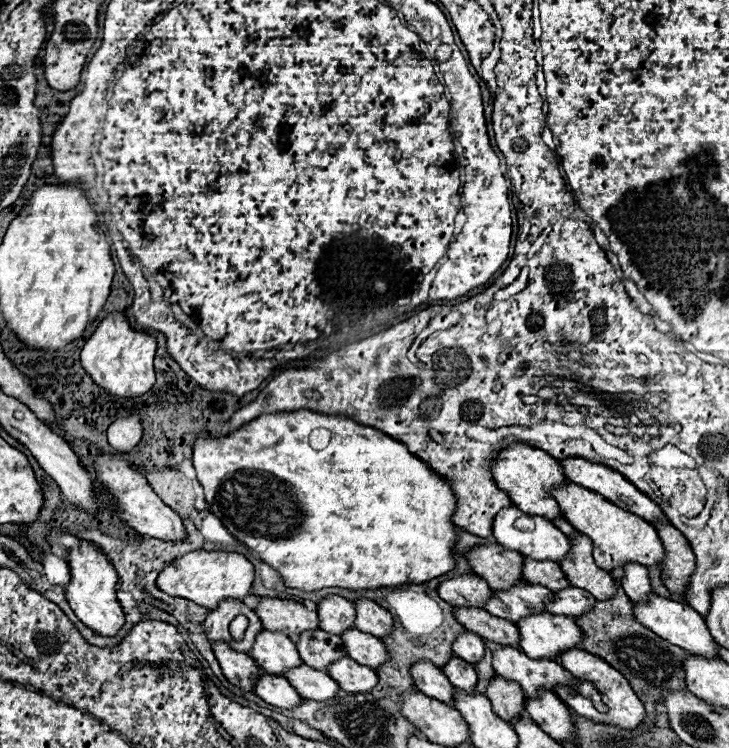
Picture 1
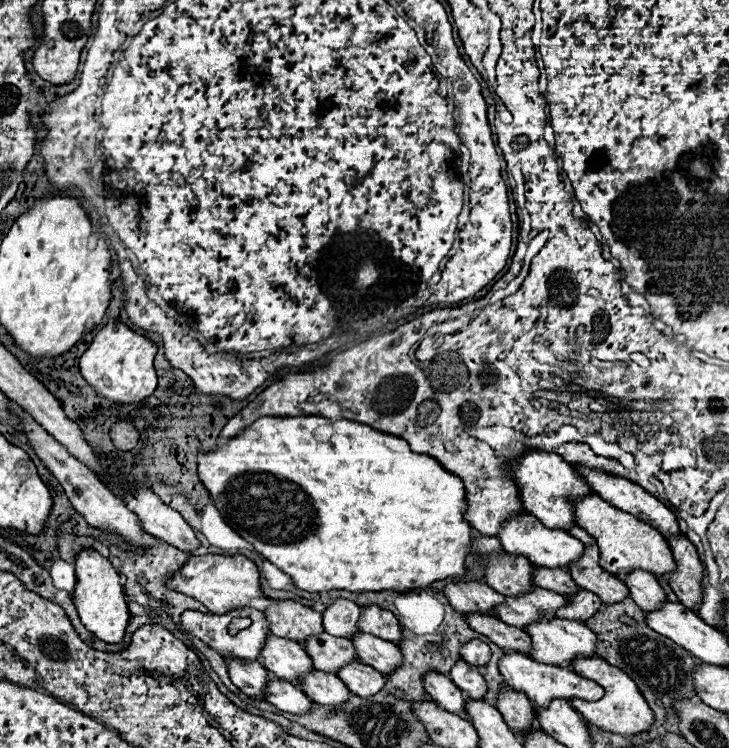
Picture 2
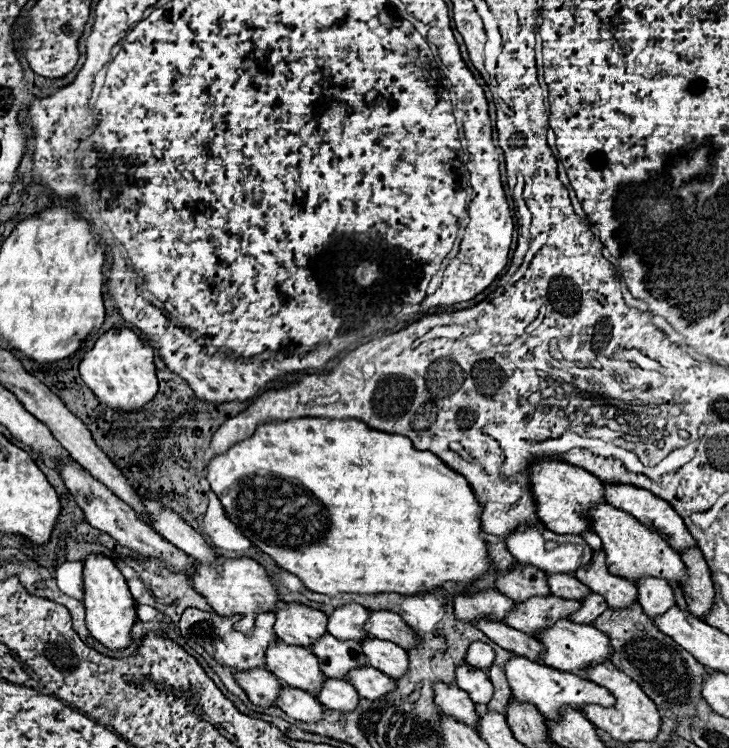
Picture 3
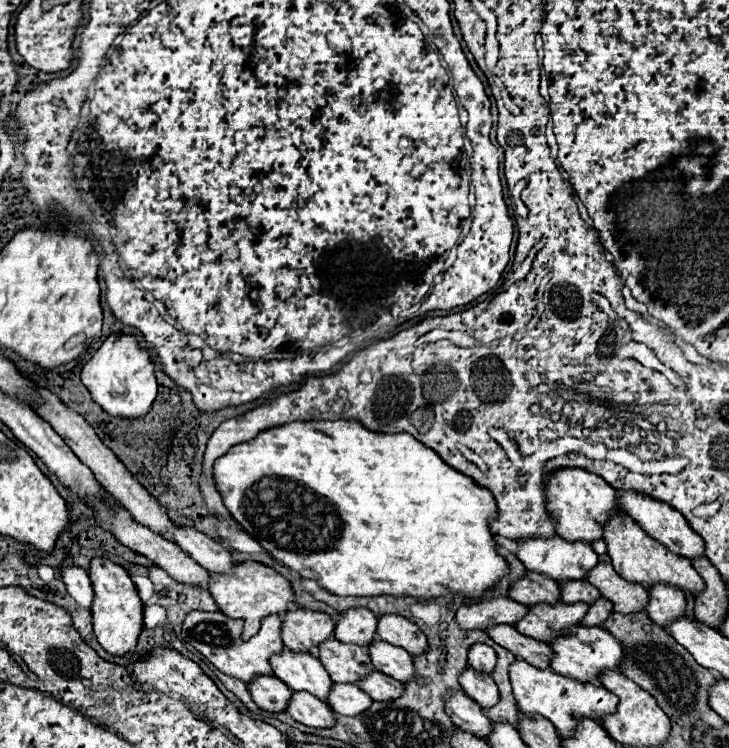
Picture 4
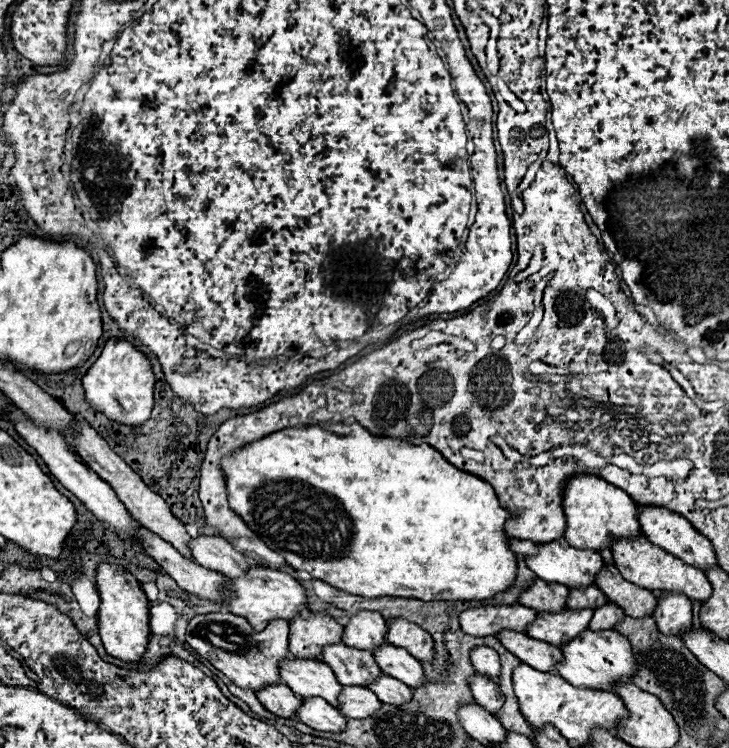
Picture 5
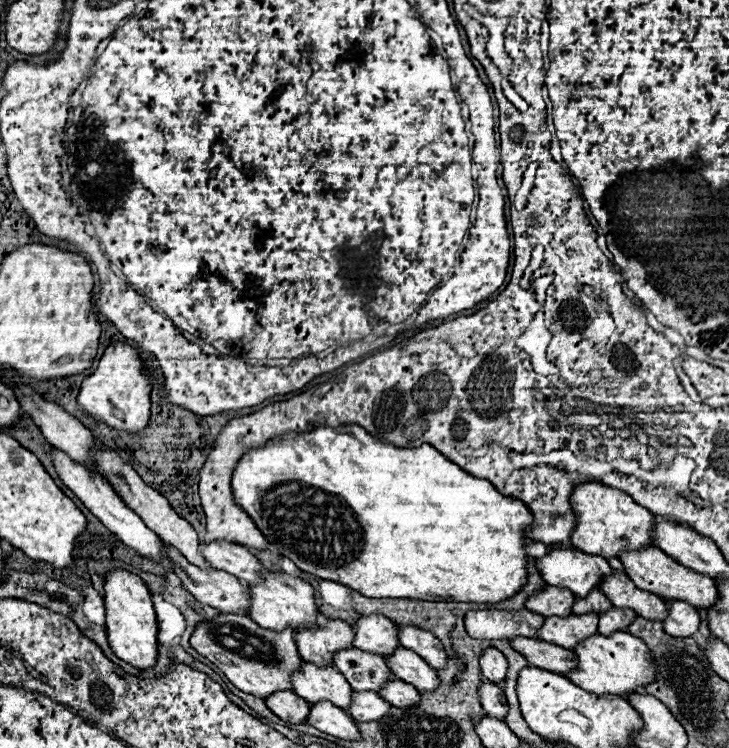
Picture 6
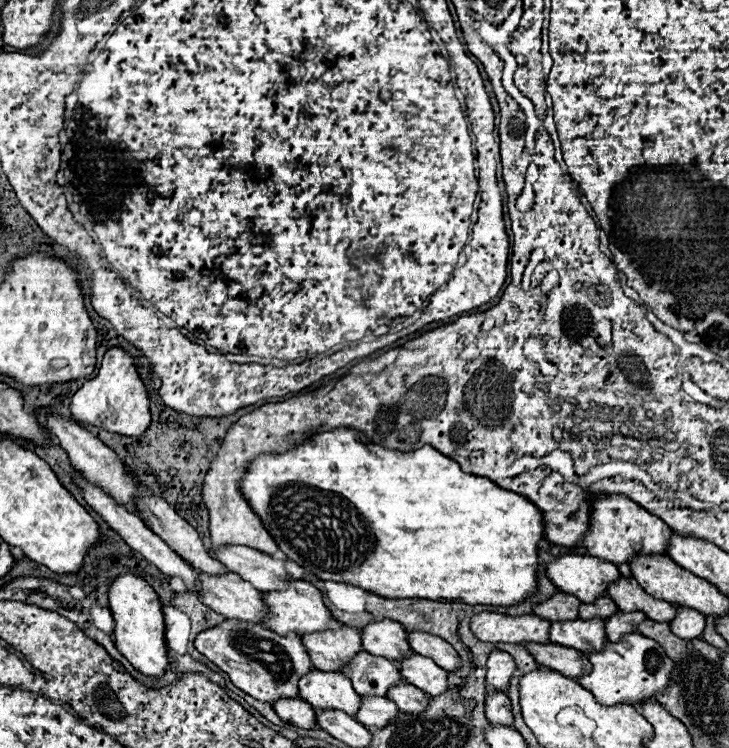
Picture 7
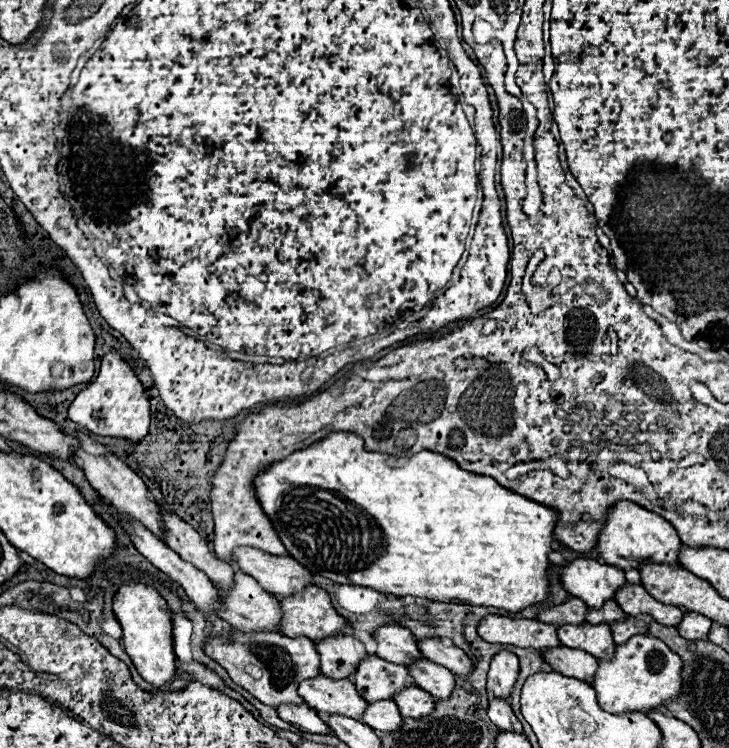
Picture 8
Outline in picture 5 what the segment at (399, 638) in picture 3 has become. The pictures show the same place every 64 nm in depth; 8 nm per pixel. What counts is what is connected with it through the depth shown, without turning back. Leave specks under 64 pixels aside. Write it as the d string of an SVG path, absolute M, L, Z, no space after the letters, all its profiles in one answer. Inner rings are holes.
M388 618L386 620L386 638L388 644L406 648L418 660L434 658L434 642L432 636L422 630L418 624L408 622L404 618Z

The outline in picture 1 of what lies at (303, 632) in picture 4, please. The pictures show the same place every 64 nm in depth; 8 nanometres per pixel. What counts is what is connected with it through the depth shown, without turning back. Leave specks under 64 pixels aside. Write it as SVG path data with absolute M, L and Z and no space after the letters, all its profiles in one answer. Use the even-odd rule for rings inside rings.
M262 596L254 612L260 618L264 630L284 632L290 638L304 630L318 630L318 614L294 600Z

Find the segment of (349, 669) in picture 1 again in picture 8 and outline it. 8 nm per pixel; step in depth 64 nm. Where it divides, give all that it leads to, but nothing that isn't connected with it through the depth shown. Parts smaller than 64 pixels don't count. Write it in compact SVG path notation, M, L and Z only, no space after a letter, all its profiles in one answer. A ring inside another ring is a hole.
M404 688L402 692L394 694L394 702L398 704L402 716L422 718L428 716L434 710L434 698L428 692L422 692L422 688Z

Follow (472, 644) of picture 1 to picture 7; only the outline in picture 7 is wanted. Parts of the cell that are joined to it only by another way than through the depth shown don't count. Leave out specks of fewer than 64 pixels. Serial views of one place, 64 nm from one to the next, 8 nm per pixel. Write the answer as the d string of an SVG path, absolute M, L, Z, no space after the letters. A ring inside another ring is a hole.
M494 650L488 654L486 662L486 682L494 690L506 690L510 676L514 672L514 660L510 654L502 650Z

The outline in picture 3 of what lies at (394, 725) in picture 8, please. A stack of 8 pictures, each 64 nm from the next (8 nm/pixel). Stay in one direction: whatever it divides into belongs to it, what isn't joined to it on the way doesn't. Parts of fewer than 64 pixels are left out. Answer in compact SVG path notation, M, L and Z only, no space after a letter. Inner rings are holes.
M326 678L320 692L316 694L316 700L326 708L348 712L358 704L360 696L354 692L354 686L350 686L346 680Z

